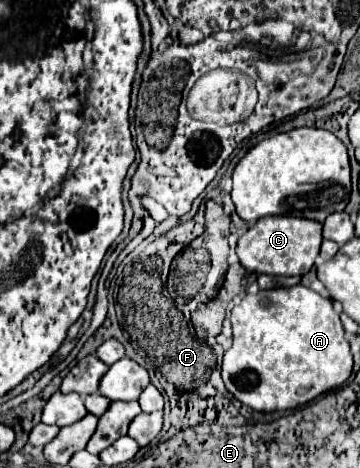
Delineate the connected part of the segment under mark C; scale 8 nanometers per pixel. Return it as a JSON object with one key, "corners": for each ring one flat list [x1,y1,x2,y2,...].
{"corners":[[263,217,251,229,247,229,237,245,235,253,241,265,253,273,265,275,305,275,319,255,321,247,321,223,299,217]]}

